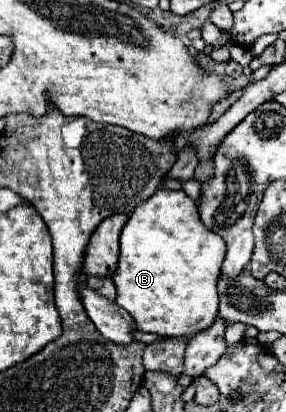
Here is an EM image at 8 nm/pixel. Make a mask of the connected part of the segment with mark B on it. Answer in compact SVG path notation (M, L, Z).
M159 188L151 198L147 198L145 202L141 202L133 214L129 216L127 224L123 226L121 230L121 250L119 250L119 262L117 262L117 268L113 272L113 282L115 282L115 288L117 288L117 304L121 308L125 308L133 322L135 322L135 328L141 330L141 332L153 332L157 336L167 336L167 338L173 338L173 336L193 336L205 328L209 328L215 318L217 318L217 304L219 304L219 298L217 298L217 278L219 278L219 272L221 272L221 262L223 262L223 256L225 256L225 244L223 244L223 238L221 236L215 236L211 230L203 228L203 222L199 220L199 212L195 208L195 202L183 192L183 190L165 190L165 188Z

